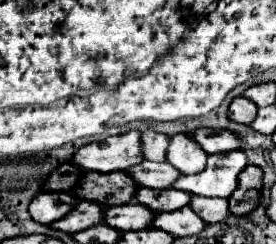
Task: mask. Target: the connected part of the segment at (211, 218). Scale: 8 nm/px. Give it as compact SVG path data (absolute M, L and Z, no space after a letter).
M192 196L188 204L206 224L216 224L222 222L230 212L228 212L228 200L206 200L202 196Z

